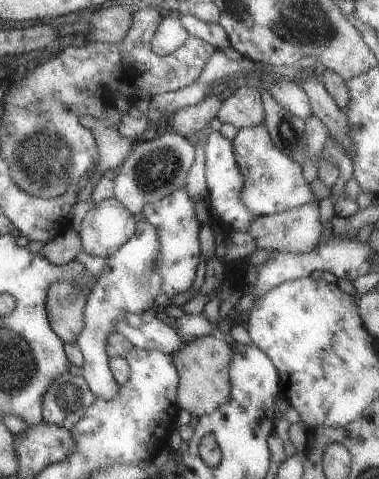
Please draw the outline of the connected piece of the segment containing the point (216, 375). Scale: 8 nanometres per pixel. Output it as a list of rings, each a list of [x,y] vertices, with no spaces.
[[[220,335],[188,339],[170,357],[177,371],[175,404],[180,410],[187,411],[193,418],[199,418],[229,400],[231,387],[227,366],[231,360],[231,347]]]

